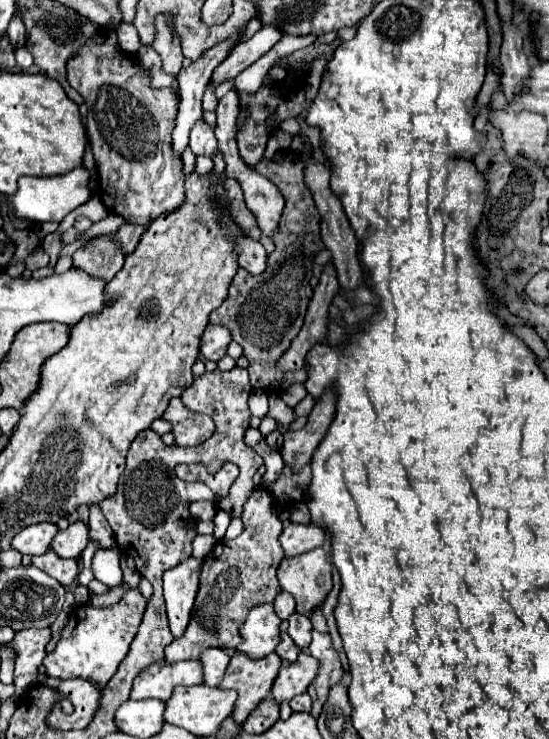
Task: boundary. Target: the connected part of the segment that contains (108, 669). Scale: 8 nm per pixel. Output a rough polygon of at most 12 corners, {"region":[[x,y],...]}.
{"region":[[128,591],[62,631],[50,677],[104,687],[138,631],[146,601]]}

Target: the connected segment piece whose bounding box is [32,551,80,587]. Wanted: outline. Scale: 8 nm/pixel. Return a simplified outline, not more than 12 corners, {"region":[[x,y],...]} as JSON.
{"region":[[54,551],[32,557],[44,573],[64,587],[76,581],[78,559],[62,559]]}

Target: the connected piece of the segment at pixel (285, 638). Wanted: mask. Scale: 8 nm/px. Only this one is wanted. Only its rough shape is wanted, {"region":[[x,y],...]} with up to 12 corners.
{"region":[[282,633],[282,641],[276,647],[282,659],[294,661],[302,651],[288,633]]}

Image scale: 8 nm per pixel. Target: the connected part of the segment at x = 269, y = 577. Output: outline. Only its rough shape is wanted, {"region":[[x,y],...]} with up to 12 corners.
{"region":[[266,489],[246,531],[204,557],[200,589],[168,663],[234,651],[258,603],[280,593],[282,523]]}

